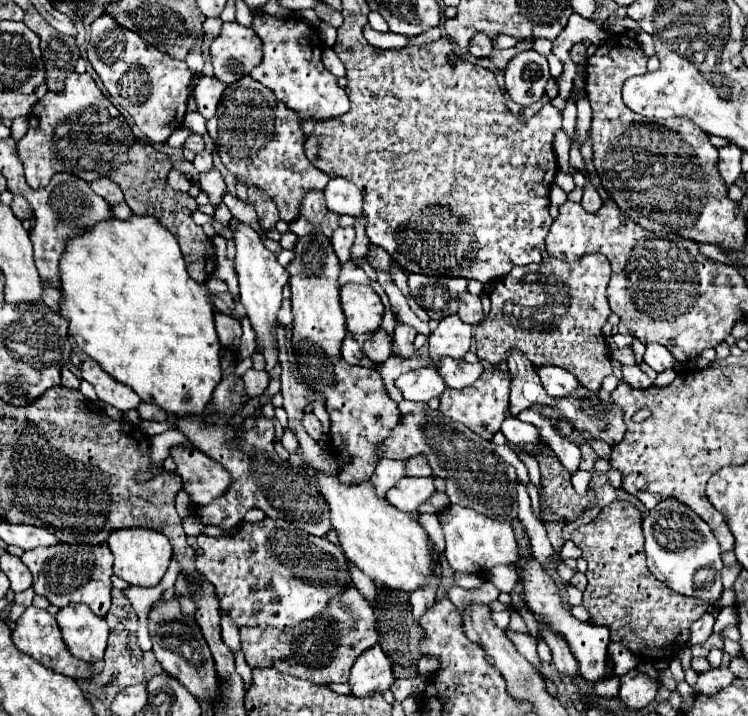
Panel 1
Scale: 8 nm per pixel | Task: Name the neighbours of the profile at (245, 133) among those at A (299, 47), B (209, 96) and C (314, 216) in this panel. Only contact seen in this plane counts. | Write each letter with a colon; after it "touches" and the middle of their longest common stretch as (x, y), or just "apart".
A: touches (275, 96)
B: touches (218, 104)
C: touches (304, 197)

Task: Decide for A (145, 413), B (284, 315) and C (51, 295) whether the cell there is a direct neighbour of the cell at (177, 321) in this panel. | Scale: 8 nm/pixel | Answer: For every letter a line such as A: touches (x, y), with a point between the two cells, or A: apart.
A: touches (158, 407)
B: apart
C: touches (61, 301)

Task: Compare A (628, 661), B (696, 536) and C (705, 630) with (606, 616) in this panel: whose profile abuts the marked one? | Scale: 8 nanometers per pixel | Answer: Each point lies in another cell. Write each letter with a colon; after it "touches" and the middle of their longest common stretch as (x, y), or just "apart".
A: touches (627, 648)
B: touches (659, 579)
C: touches (695, 621)

